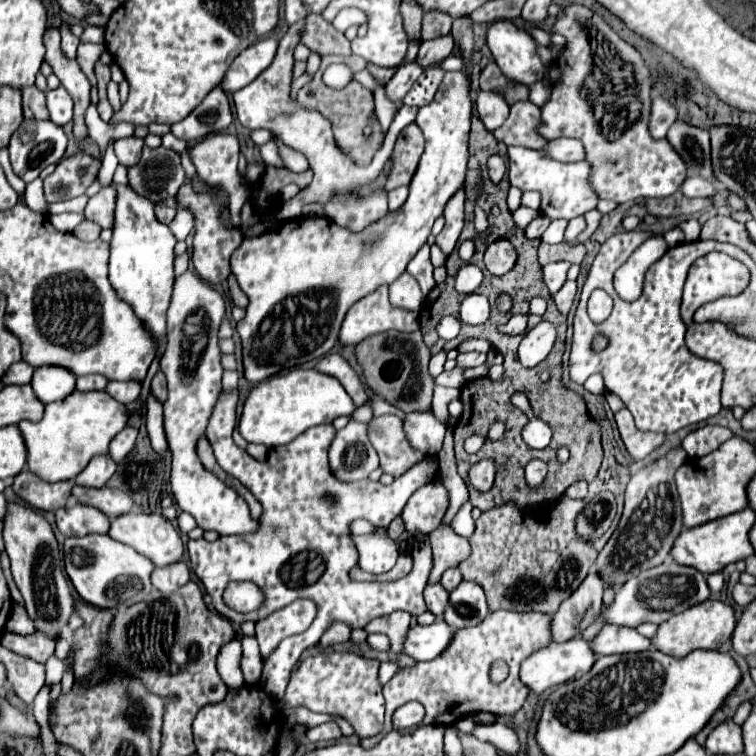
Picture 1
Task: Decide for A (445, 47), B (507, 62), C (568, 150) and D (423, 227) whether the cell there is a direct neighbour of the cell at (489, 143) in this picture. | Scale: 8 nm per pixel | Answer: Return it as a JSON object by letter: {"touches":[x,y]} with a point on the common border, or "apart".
{"A":"apart","B":"apart","C":"apart","D":{"touches":[468,148]}}

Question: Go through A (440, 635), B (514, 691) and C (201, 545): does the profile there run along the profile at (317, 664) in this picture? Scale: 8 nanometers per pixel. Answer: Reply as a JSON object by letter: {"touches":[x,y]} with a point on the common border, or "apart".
{"A":"apart","B":{"touches":[384,717]},"C":{"touches":[288,680]}}

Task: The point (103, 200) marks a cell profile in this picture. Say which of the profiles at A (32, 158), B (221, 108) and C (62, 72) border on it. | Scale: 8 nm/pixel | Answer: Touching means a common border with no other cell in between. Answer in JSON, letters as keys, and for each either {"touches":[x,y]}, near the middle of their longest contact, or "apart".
{"A":"apart","B":"apart","C":"apart"}

